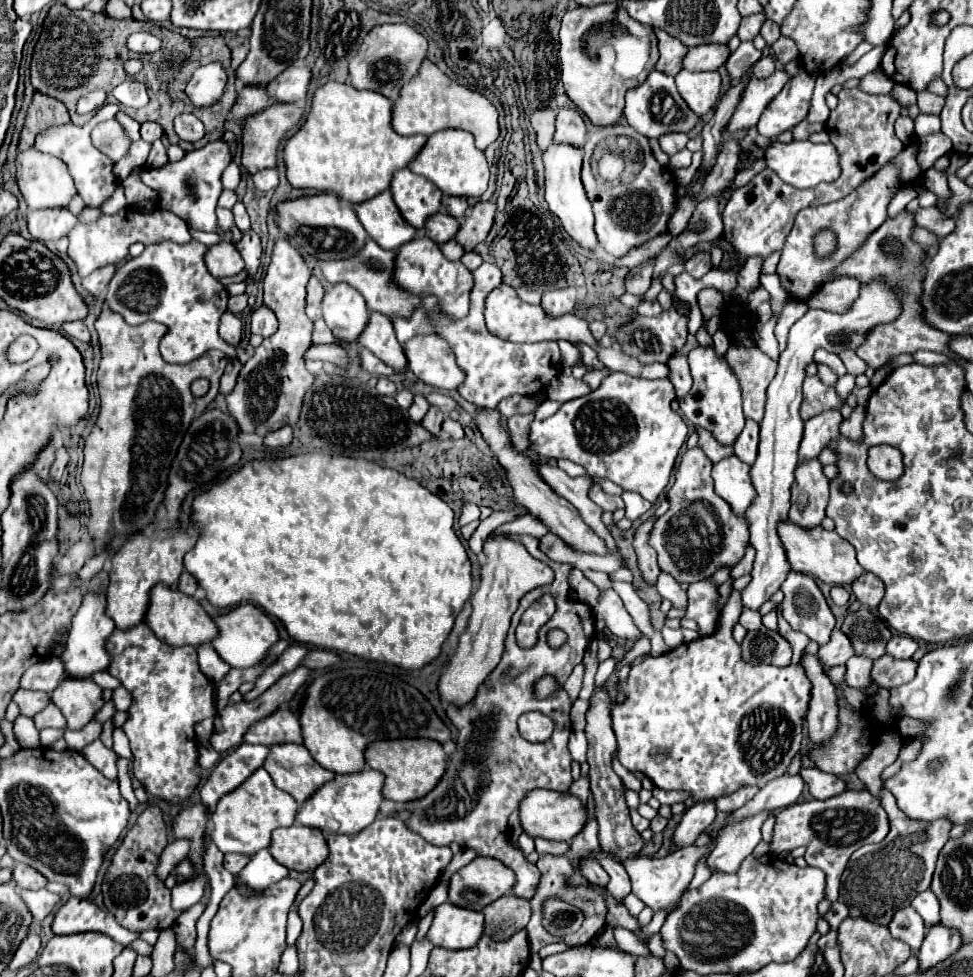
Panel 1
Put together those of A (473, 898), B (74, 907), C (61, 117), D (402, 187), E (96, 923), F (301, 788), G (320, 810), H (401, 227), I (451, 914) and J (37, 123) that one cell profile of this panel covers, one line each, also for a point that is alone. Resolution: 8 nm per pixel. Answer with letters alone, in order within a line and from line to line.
A
B E
C J
D
F
G
H
I

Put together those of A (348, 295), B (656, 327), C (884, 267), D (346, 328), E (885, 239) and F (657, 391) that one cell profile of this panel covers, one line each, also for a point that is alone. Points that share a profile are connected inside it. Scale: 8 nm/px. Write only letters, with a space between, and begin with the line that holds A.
A D
B
C E
F

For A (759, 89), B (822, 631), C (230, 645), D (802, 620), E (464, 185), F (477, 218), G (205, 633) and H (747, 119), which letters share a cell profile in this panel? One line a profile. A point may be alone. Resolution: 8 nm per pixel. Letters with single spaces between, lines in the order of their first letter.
A H
B D
C
E
F
G

